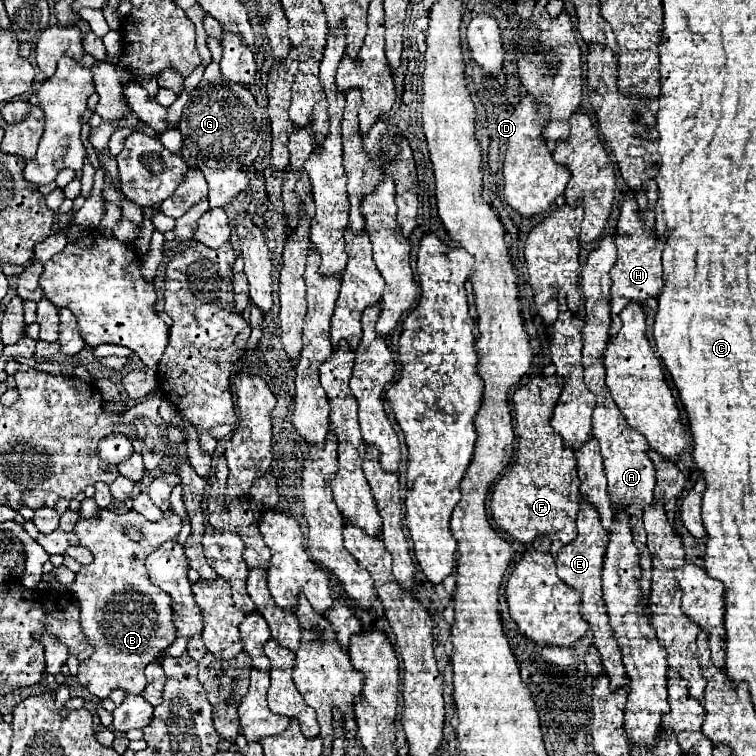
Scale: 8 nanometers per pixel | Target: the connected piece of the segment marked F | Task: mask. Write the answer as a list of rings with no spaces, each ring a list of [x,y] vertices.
[[[551,375],[551,377],[533,377],[527,385],[515,389],[513,393],[513,409],[515,409],[515,435],[517,435],[517,455],[511,467],[501,475],[501,479],[495,483],[491,493],[491,517],[497,521],[497,525],[505,531],[509,531],[517,541],[521,543],[533,543],[535,537],[547,535],[553,543],[553,553],[571,543],[577,537],[575,529],[575,517],[579,509],[579,477],[575,469],[575,453],[573,449],[563,445],[563,439],[553,427],[549,425],[551,413],[555,409],[555,403],[559,399],[559,393],[563,389],[563,377]]]

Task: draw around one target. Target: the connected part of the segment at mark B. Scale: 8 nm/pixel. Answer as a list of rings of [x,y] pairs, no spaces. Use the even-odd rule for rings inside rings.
[[[101,509],[97,519],[79,519],[79,523],[73,529],[85,549],[93,553],[93,563],[79,569],[75,583],[71,585],[71,593],[77,597],[77,603],[81,607],[81,631],[85,633],[85,639],[93,645],[93,655],[79,665],[77,679],[79,683],[93,693],[99,699],[107,699],[113,689],[123,689],[127,693],[141,693],[147,685],[145,681],[145,667],[161,657],[165,649],[175,639],[175,627],[173,627],[173,615],[171,615],[171,597],[157,589],[147,575],[145,559],[157,551],[167,539],[175,539],[181,531],[181,517],[177,515],[165,515],[159,521],[151,523],[145,517],[137,515],[135,511],[127,513],[115,513],[109,509]],[[125,527],[137,527],[143,533],[143,539],[131,541],[123,529]]]

